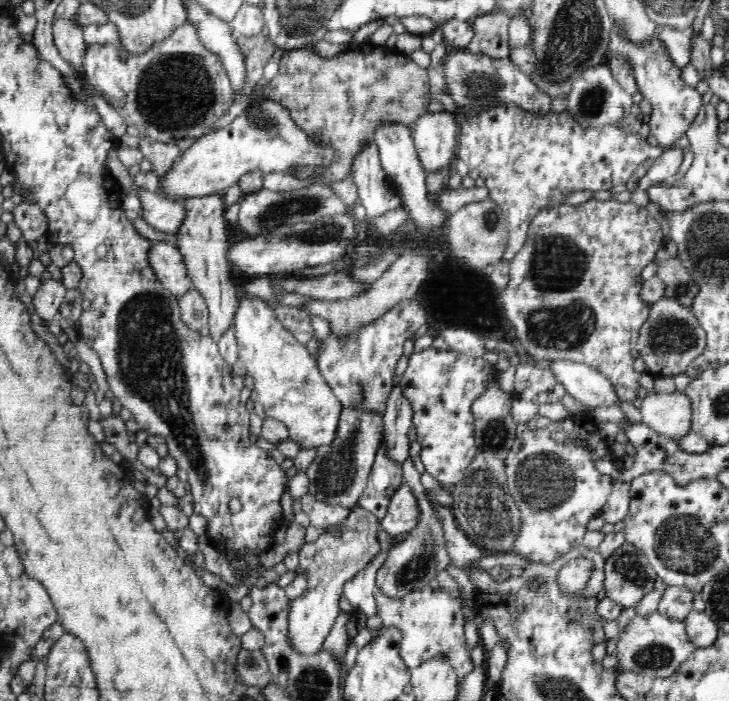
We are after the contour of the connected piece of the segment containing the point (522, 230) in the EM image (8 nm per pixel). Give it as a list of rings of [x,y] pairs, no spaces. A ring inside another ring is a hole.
[[[514,104],[490,108],[484,112],[465,109],[464,118],[457,119],[458,159],[470,169],[476,169],[480,178],[484,178],[488,196],[502,208],[506,214],[509,239],[502,259],[510,262],[514,255],[524,246],[527,229],[531,221],[543,209],[564,203],[568,194],[576,190],[606,190],[618,184],[626,184],[634,170],[647,159],[660,159],[666,151],[659,146],[650,146],[638,133],[627,132],[622,125],[613,124],[600,128],[584,128],[576,122],[575,117],[563,112],[535,114],[527,112]]]

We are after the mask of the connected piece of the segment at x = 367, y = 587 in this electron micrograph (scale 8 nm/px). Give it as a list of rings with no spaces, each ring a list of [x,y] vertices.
[[[381,548],[380,555],[374,558],[373,562],[343,588],[343,595],[350,601],[353,610],[365,615],[366,618],[377,616],[377,605],[375,604],[375,594],[377,589],[376,578],[378,570],[387,560],[389,550]]]

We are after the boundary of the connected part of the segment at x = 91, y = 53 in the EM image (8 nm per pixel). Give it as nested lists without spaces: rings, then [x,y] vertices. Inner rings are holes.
[[[185,21],[168,39],[154,44],[152,50],[131,54],[116,44],[89,44],[86,47],[82,66],[88,84],[114,107],[128,126],[148,133],[153,141],[174,142],[192,138],[199,140],[211,132],[214,124],[222,118],[235,101],[229,74],[220,56],[208,49],[198,35],[198,24]]]

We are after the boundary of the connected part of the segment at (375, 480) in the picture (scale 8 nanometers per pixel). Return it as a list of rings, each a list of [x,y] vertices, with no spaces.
[[[382,435],[375,450],[366,488],[357,500],[357,506],[371,512],[381,521],[386,516],[394,490],[404,483],[401,466],[400,461],[388,457],[388,440]]]

